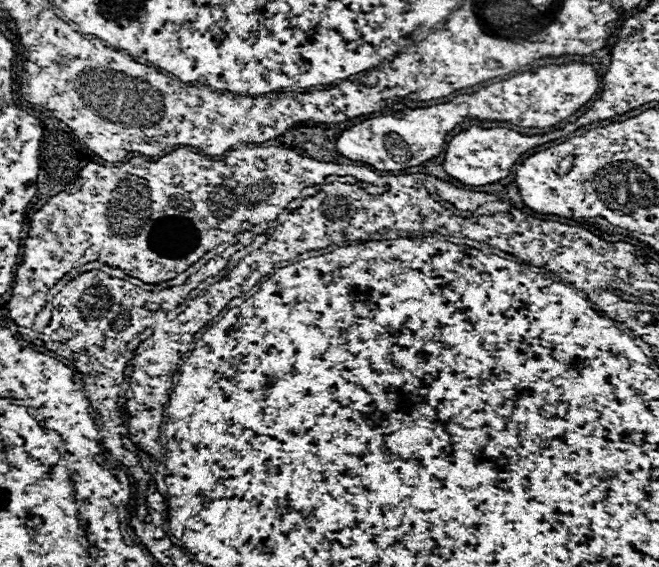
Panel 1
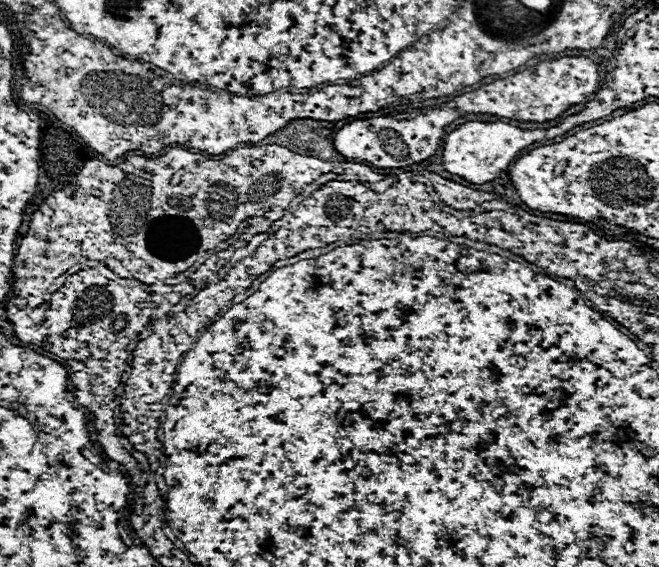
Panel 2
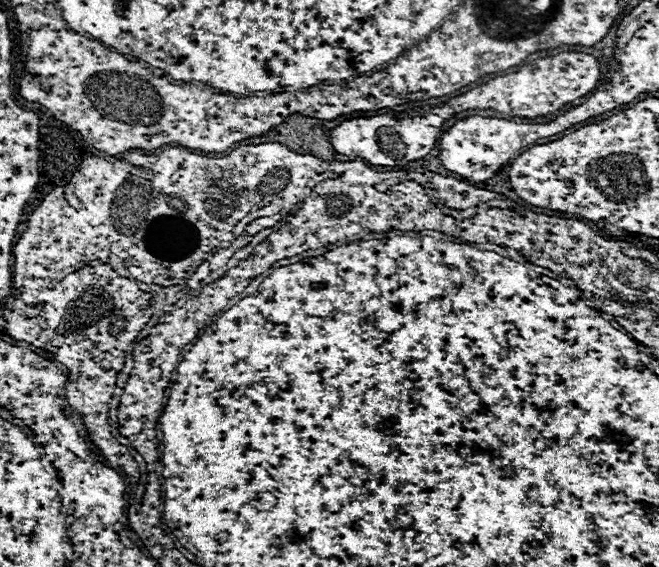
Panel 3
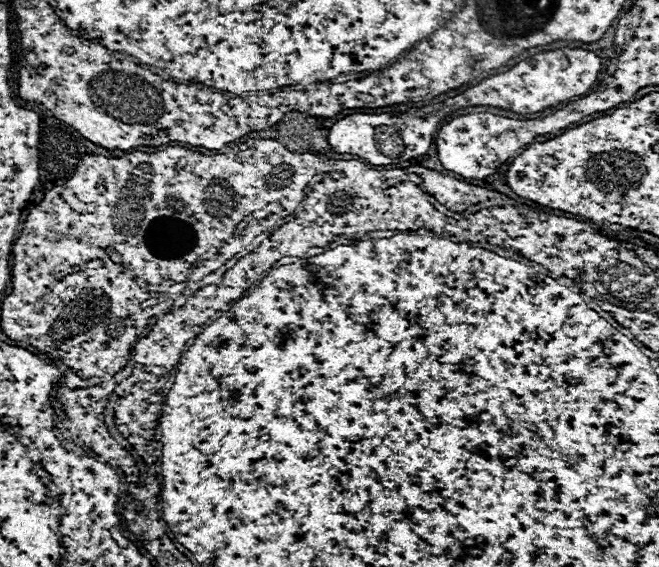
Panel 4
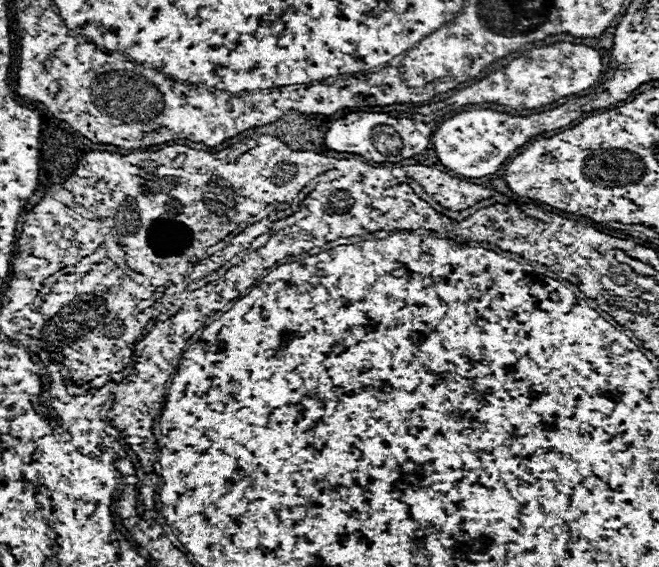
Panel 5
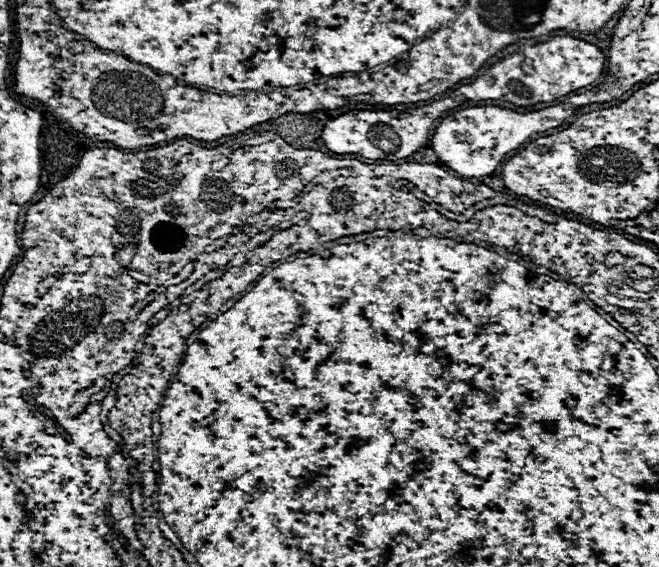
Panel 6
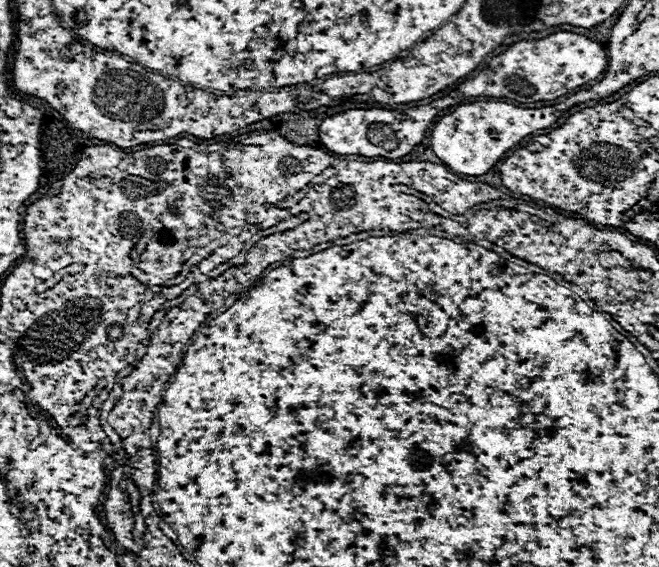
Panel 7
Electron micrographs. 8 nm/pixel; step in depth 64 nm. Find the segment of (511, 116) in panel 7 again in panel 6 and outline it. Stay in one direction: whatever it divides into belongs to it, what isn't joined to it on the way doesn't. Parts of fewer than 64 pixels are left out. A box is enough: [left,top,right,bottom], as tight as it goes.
[432,104,578,178]

